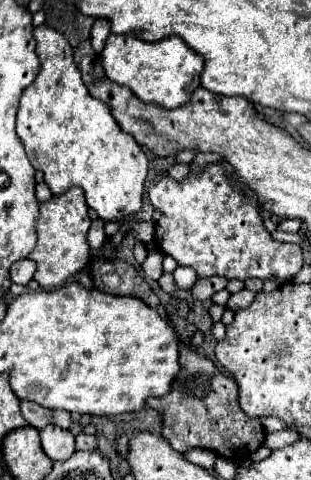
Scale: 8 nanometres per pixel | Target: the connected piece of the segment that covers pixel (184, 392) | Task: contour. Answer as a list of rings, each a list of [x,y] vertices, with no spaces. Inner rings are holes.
[[[190,346],[180,348],[182,372],[174,382],[174,388],[164,398],[150,398],[146,404],[163,416],[162,436],[178,452],[192,448],[206,448],[232,462],[246,460],[264,442],[264,428],[260,420],[248,418],[238,406],[238,384],[234,378],[226,378],[214,364],[202,354],[196,354]]]

